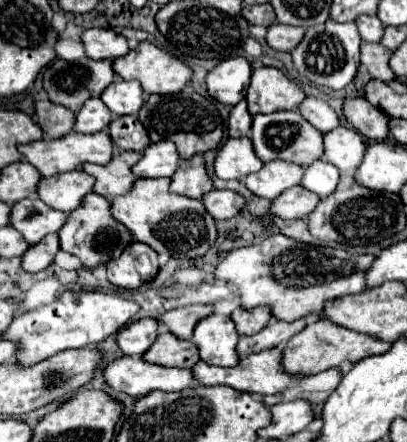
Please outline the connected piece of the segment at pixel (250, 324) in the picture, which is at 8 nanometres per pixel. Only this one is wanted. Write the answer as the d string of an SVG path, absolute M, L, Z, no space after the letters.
M258 306L254 310L246 310L246 308L236 308L232 312L232 320L236 322L236 328L240 330L240 334L256 334L260 332L272 318L272 310L268 306Z

